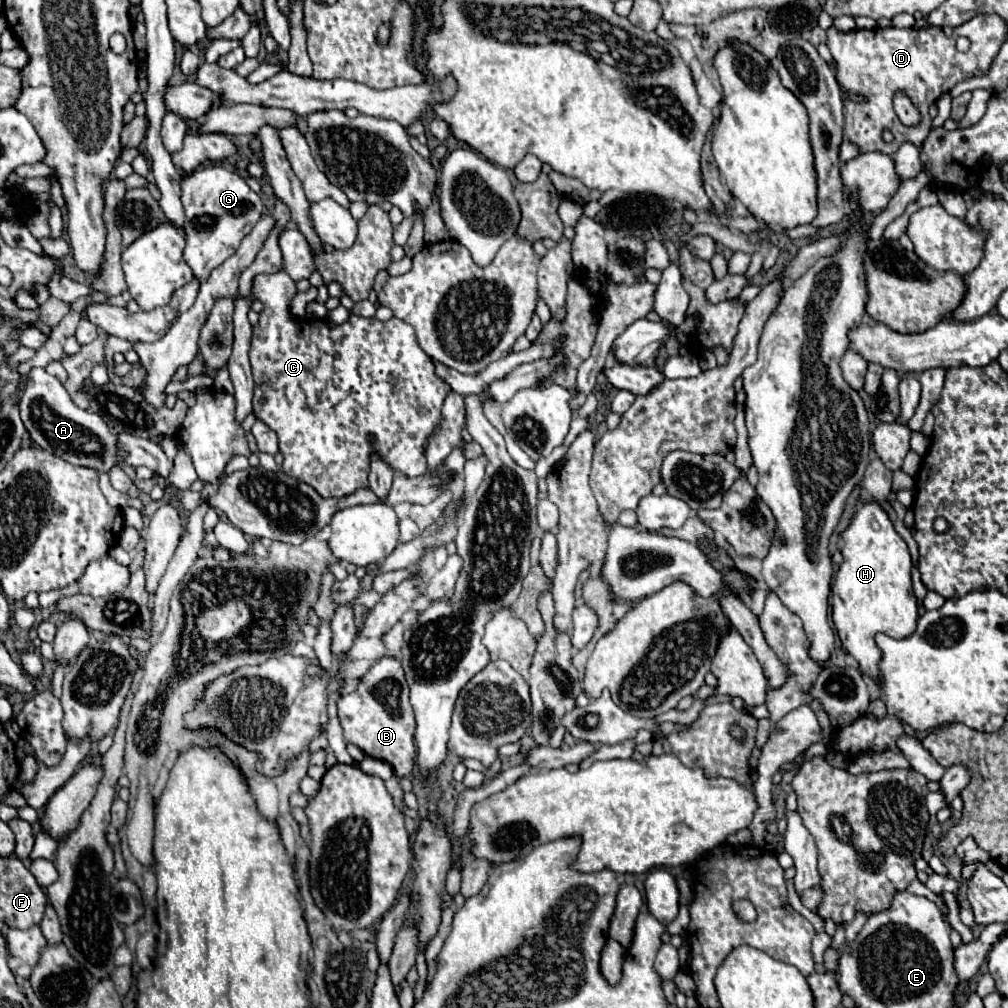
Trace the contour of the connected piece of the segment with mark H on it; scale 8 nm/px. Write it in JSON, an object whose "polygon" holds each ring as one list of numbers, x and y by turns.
{"polygon":[[864,503,842,533,842,539,844,561,832,583,832,621,842,647,858,661,860,671,880,683,878,663,882,651,878,651,874,641,876,633,906,639,916,631,918,603,912,591,908,545,894,531,892,521,878,503]]}

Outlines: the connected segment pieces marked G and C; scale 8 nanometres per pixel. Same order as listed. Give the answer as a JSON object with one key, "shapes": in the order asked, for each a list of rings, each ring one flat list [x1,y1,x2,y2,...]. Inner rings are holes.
{"shapes":[[[220,165,198,167,194,173,184,177,180,185,186,211,184,259,190,265,194,277,204,283,210,277,210,271,228,259,238,249,238,243,252,231,264,213,264,205,260,195,254,193,240,175],[204,215,210,215,210,225,202,223,202,219,206,219]],[[276,271,276,273,260,273,254,277,254,285,252,285,252,297,264,303,264,309,260,311,260,321,254,327,254,337,252,337,252,349,250,349,250,363,252,363,252,375,256,381,254,387,254,415,256,419,264,421,272,431,276,431,278,439,280,439,280,451,284,455,284,473,288,473,294,479,300,479,308,485,312,485,322,497,342,497,342,495,350,495,356,489,368,487,368,471,370,471,370,455,378,453,382,459,386,459,386,463,390,463,390,467,394,471,404,473,406,477,420,477,426,473,426,457,424,457,424,447,426,447,426,439,432,431,438,429,440,423,440,409,444,403,444,397,448,395,450,387,436,377,434,373,434,365,432,359,420,349,418,341,416,341,416,333,414,327,410,327,406,321,392,317,390,321,382,323,374,317,366,319,366,317,356,317,352,315,344,325,332,325,330,321,322,321,322,319,296,319,292,317,289,311,289,305,293,297,296,295,296,283,288,277,284,271]]]}

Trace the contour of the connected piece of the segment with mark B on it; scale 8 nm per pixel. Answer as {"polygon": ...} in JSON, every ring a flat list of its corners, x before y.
{"polygon":[[380,659,370,671,368,675,364,675,362,683,358,685,358,689,350,695,342,695,338,699,338,719,340,725,344,729,344,737,348,743,360,747,366,755,386,761,392,765,394,773,398,777,408,777,412,767,414,767,414,757,416,757,416,747,412,745,412,733,416,729,414,723,414,709,408,701,408,683,404,679,404,671,402,671,402,663,396,659]]}

